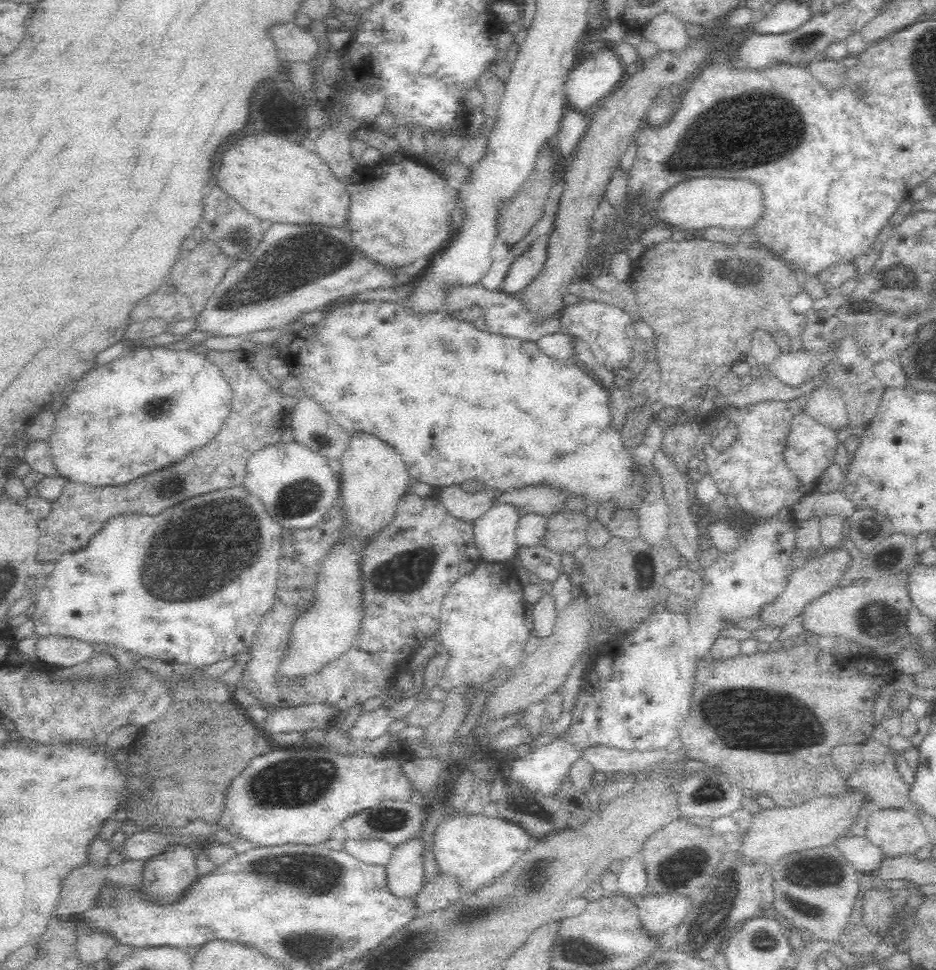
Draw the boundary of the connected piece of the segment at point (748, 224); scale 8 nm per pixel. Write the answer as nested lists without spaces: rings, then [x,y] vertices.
[[[696,178],[676,184],[658,204],[657,219],[677,228],[736,228],[744,232],[756,226],[764,214],[764,194],[758,182],[750,178]]]

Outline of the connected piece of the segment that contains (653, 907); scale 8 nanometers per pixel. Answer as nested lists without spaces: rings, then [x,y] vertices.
[[[652,894],[638,902],[640,918],[650,930],[668,930],[670,926],[680,924],[688,912],[692,902],[686,894]]]

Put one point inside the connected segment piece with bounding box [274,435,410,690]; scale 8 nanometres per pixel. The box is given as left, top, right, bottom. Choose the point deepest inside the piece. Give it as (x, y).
(373, 479)

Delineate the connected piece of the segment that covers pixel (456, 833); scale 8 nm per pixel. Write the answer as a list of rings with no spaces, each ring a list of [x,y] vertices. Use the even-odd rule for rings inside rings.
[[[477,813],[441,822],[434,833],[433,853],[441,871],[461,876],[468,889],[478,888],[502,876],[530,848],[532,838],[518,824]]]

